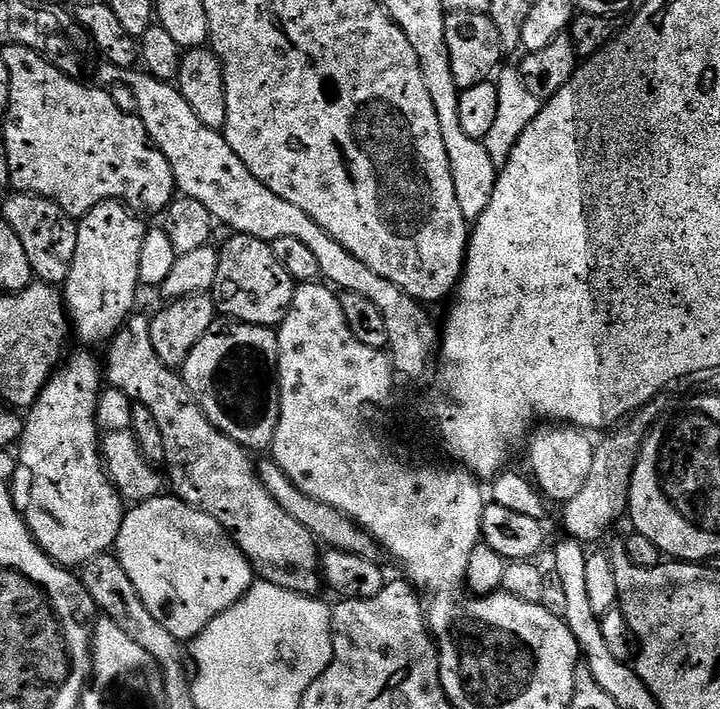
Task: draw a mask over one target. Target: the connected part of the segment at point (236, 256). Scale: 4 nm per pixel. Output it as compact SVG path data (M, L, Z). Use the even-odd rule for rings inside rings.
M239 234L229 237L224 248L219 249L218 274L210 293L217 313L241 324L279 326L290 310L290 302L298 287L296 281L278 266L278 258L274 258L269 241Z

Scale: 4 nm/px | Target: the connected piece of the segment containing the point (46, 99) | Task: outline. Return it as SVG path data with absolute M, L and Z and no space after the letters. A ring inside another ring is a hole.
M5 44L2 55L6 58L6 70L10 70L10 106L2 121L2 138L6 142L11 187L15 191L30 192L52 200L73 218L83 218L104 200L123 201L140 214L160 214L167 209L178 192L176 179L170 170L170 162L166 162L148 137L139 116L118 110L111 91L100 86L91 88L88 84L79 84L79 79L58 71L46 57L26 46Z

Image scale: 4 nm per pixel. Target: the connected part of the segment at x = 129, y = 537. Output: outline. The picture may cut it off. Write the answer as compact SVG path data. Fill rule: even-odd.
M172 494L154 496L127 509L114 545L114 555L122 570L130 574L130 582L134 582L134 590L138 590L146 610L150 610L150 614L154 614L154 618L158 618L158 622L182 642L195 640L198 633L218 618L218 614L242 599L254 583L254 573L247 558L217 520L191 508Z

